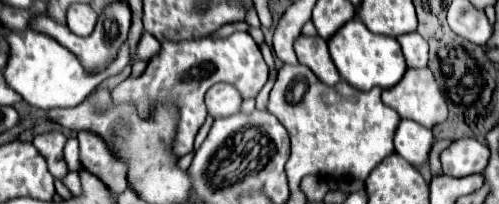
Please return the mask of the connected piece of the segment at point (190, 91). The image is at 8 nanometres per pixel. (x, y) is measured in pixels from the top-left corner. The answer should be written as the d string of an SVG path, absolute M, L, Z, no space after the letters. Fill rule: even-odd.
M234 32L232 36L220 40L200 38L190 42L162 42L160 54L150 58L146 70L138 78L130 76L124 82L120 82L112 90L112 98L114 102L134 102L142 118L150 114L154 102L174 102L180 110L174 154L184 156L192 150L194 138L206 120L204 94L210 86L214 86L216 82L228 82L240 92L242 100L246 100L256 98L266 80L268 66L260 54L258 44L252 40L248 32Z

